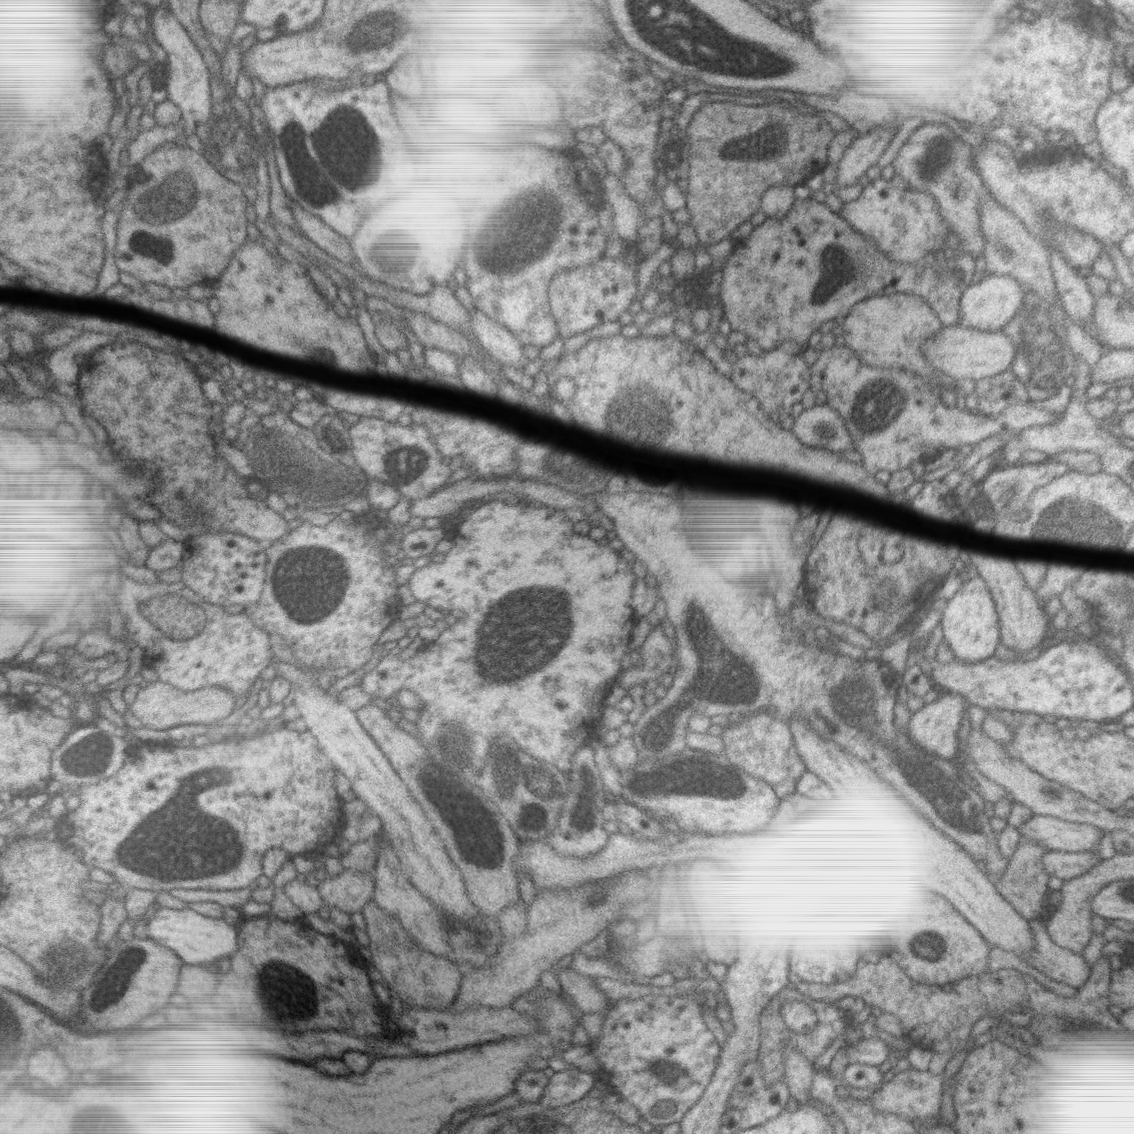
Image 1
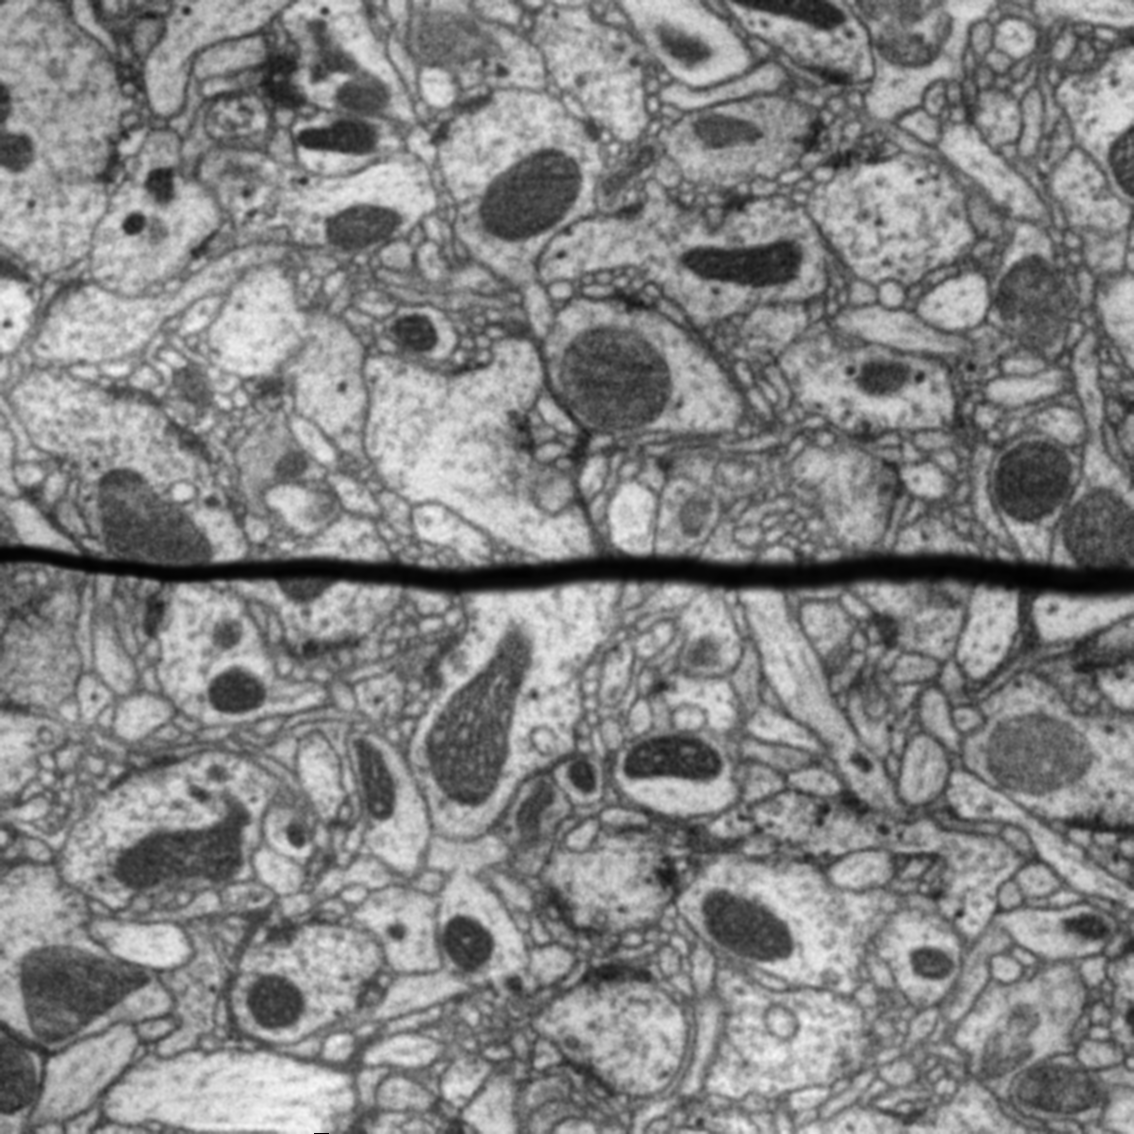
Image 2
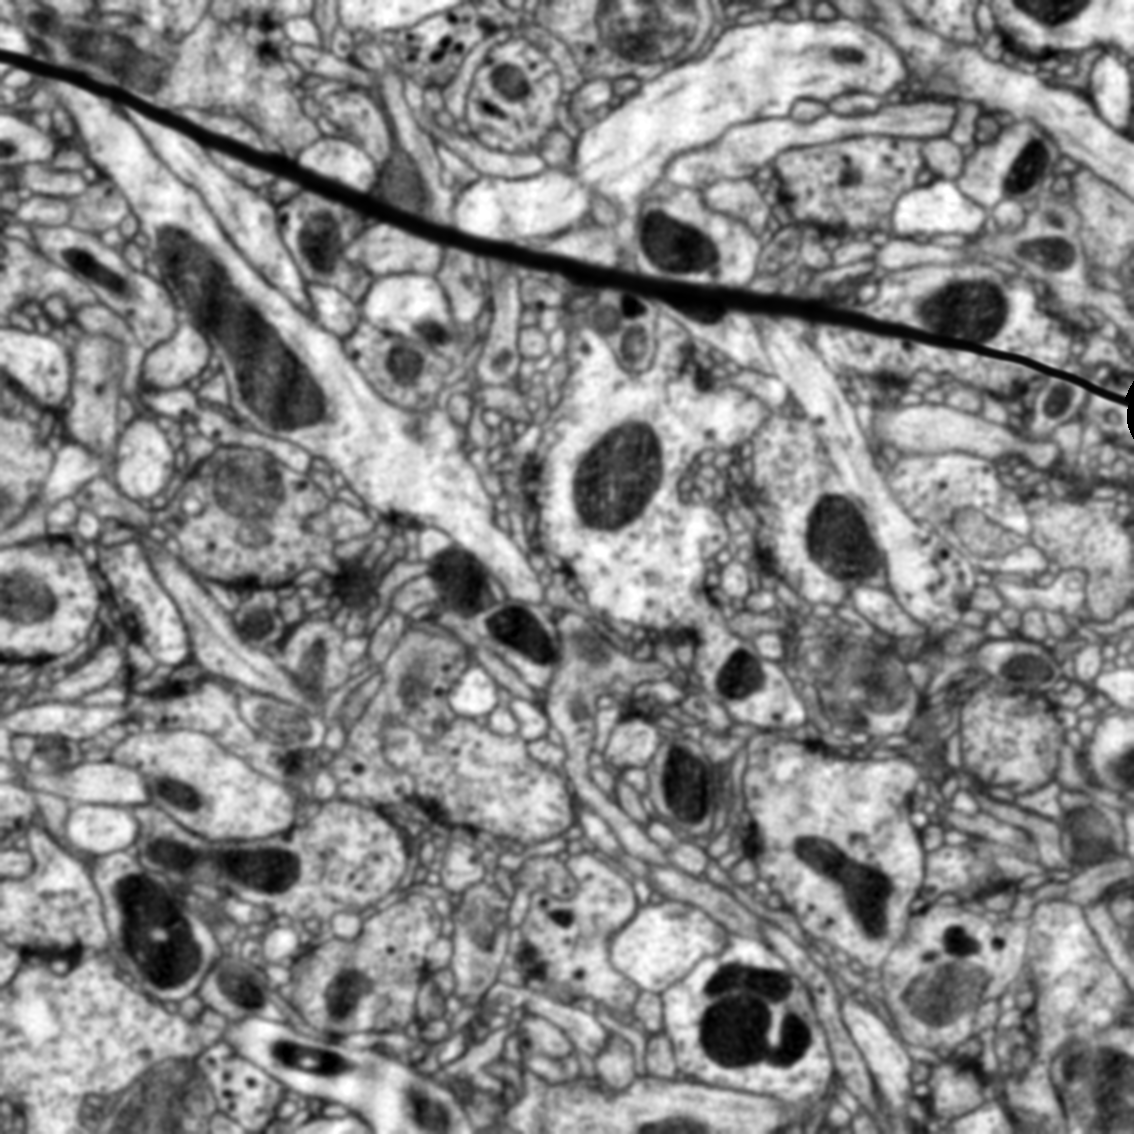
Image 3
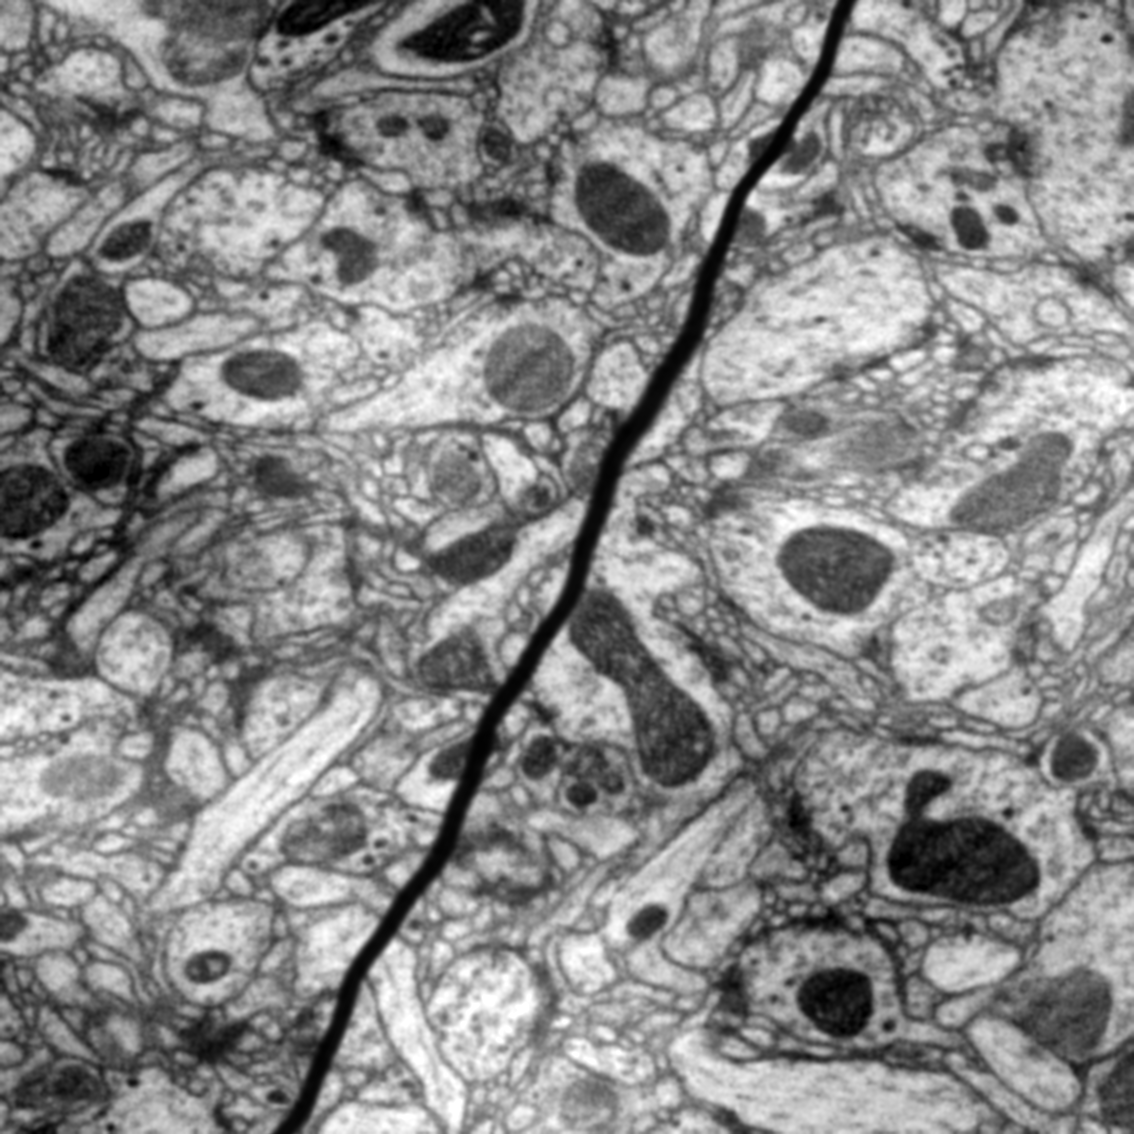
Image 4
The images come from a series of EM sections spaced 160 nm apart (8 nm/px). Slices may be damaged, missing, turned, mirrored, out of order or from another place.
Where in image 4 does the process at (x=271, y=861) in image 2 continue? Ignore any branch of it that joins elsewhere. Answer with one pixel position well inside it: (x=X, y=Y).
(x=838, y=885)

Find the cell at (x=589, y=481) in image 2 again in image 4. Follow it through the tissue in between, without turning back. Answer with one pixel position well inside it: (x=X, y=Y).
(x=537, y=433)

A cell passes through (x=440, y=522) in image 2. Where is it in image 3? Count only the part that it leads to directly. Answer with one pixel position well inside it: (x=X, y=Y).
(x=610, y=460)

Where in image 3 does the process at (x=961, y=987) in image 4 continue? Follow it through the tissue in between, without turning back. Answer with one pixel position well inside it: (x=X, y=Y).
(x=939, y=207)

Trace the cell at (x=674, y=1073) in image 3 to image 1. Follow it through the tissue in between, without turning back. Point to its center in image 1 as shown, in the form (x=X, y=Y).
(x=404, y=78)

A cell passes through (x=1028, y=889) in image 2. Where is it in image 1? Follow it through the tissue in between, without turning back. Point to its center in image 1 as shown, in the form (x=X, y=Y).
(x=1064, y=865)

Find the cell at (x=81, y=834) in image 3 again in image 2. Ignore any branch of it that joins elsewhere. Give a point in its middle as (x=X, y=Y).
(x=960, y=303)

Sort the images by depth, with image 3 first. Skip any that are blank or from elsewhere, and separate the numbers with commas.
3, 1, 4, 2

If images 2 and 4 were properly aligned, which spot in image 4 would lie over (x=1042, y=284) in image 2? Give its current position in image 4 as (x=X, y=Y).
(x=82, y=295)

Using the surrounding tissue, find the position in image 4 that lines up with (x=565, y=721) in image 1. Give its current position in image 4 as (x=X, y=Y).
(x=557, y=698)

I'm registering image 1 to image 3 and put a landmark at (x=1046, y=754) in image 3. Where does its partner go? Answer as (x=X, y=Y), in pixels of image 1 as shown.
(x=116, y=386)

